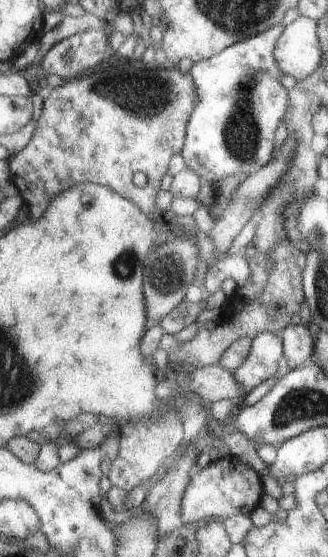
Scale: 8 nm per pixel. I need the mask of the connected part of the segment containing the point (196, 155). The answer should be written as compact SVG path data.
M277 24L261 34L253 35L236 42L223 52L202 60L190 68L191 76L197 87L199 102L189 118L187 136L180 152L187 167L193 169L201 178L209 182L225 180L227 176L245 175L266 165L275 154L273 146L277 144L277 130L284 122L289 110L289 92L283 86L280 64L277 64L275 51L285 24Z

